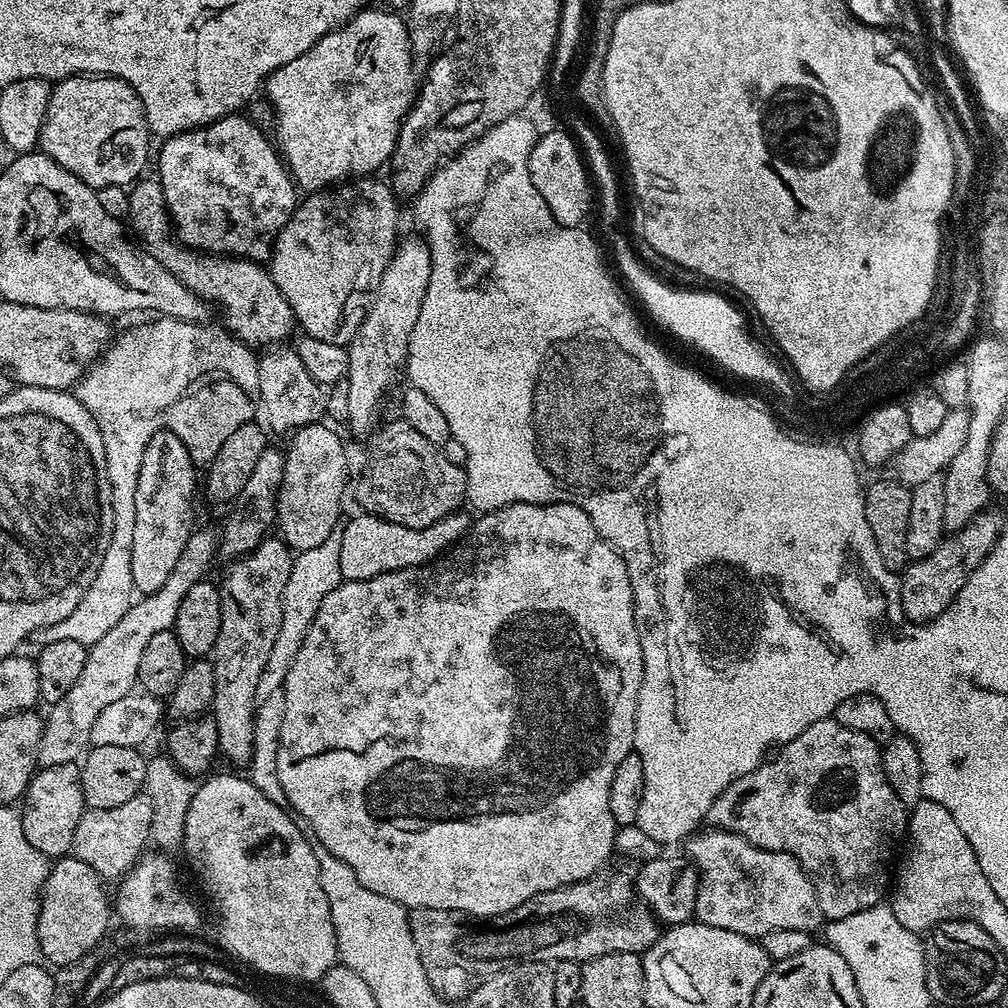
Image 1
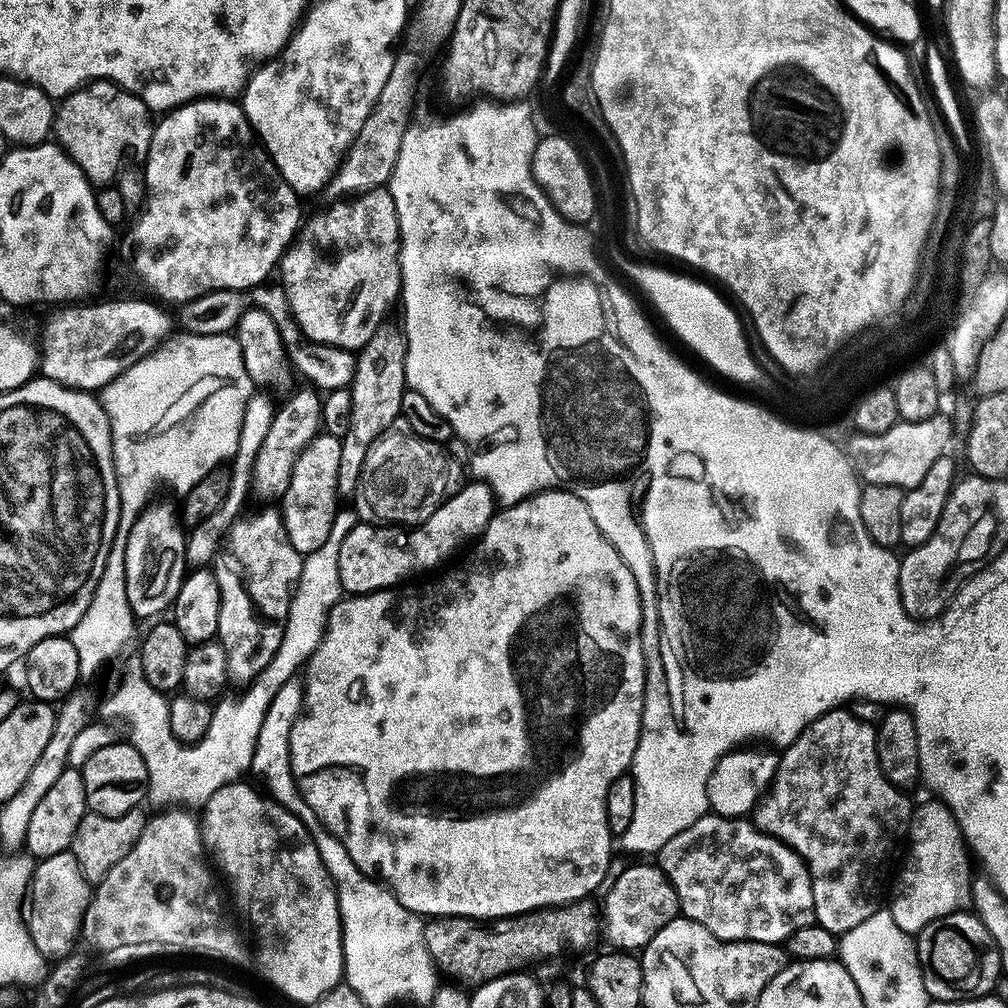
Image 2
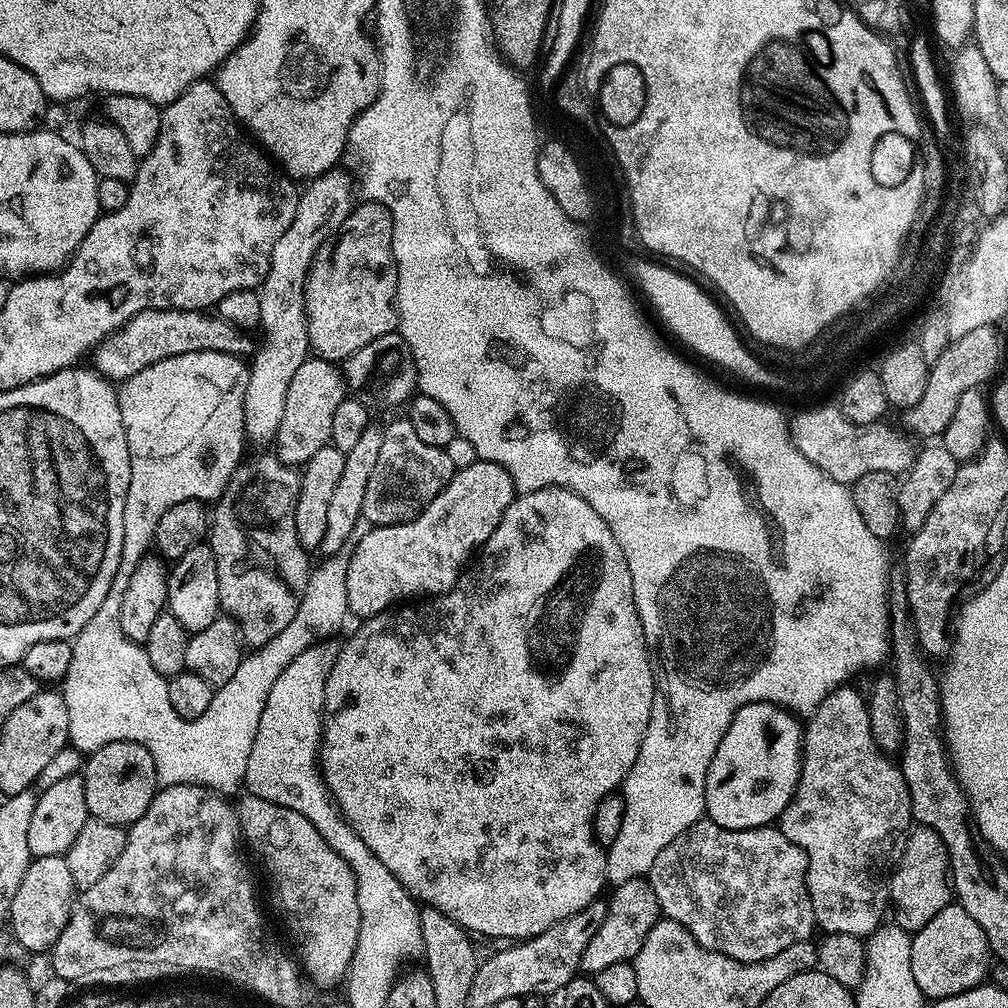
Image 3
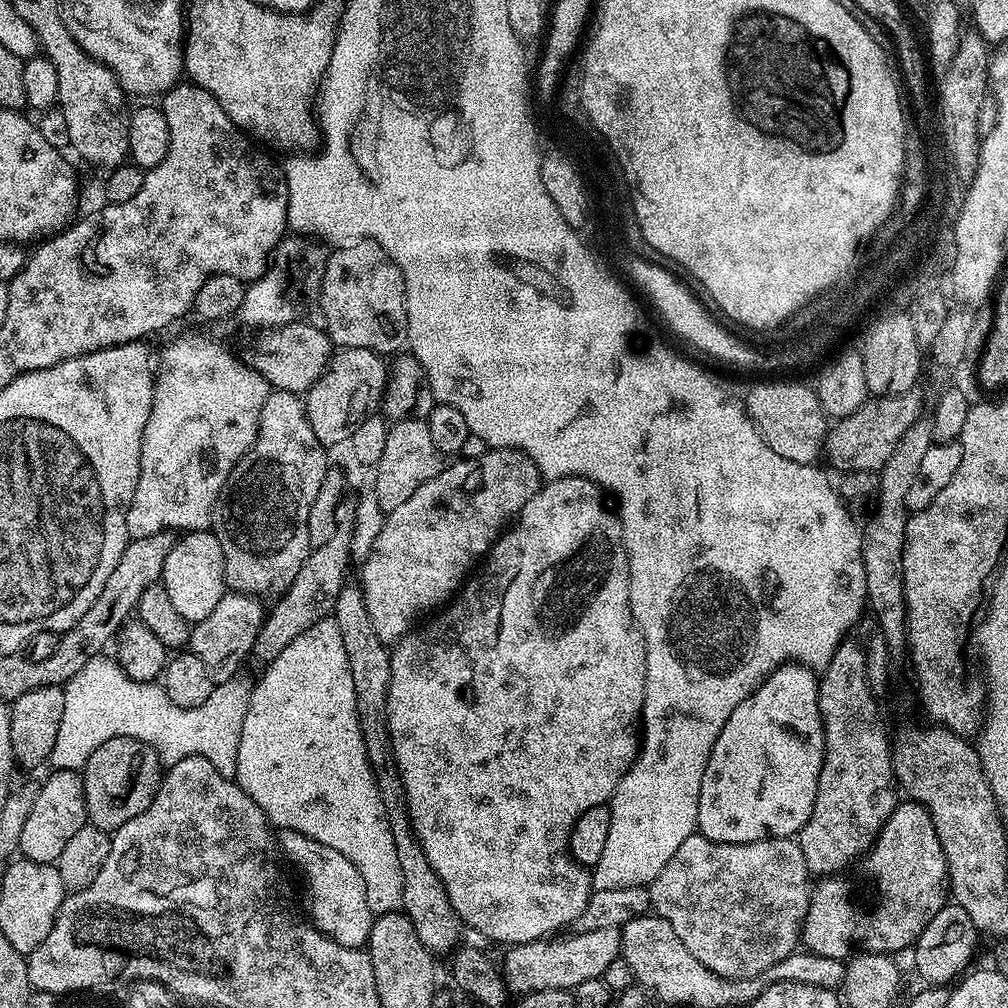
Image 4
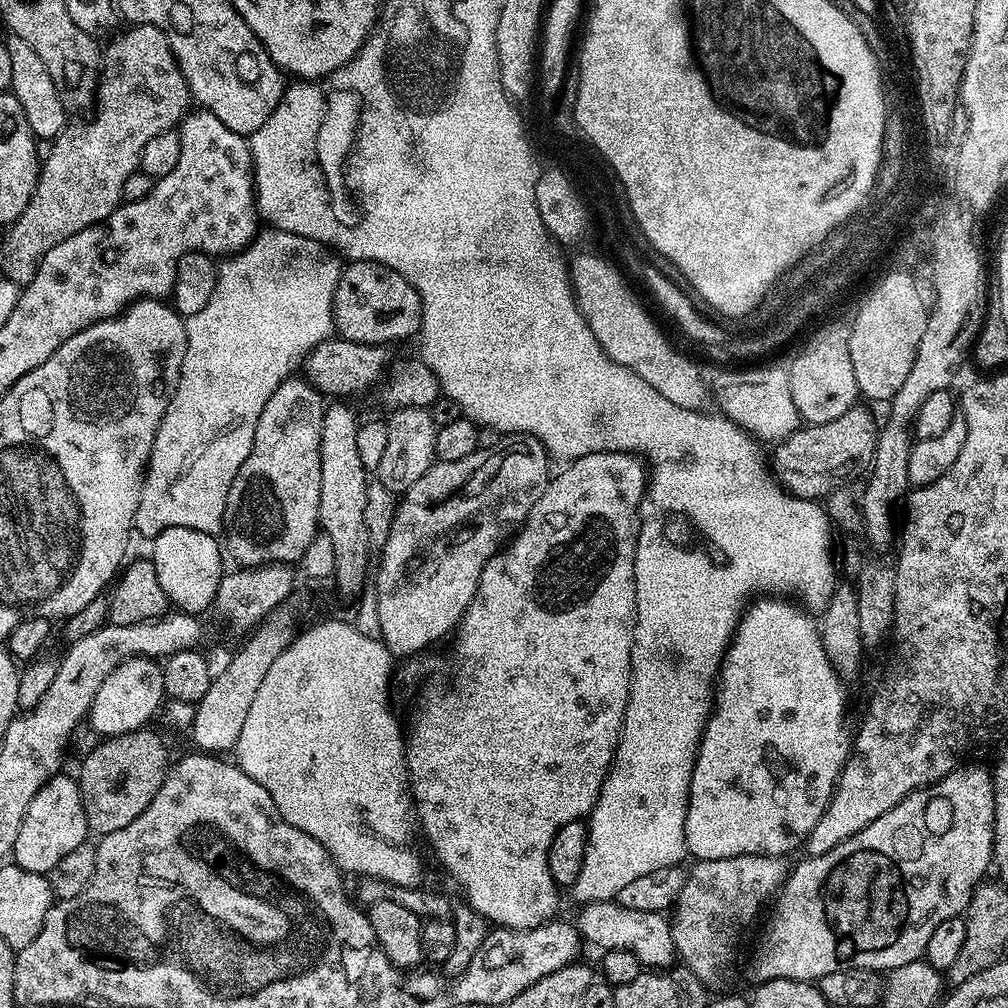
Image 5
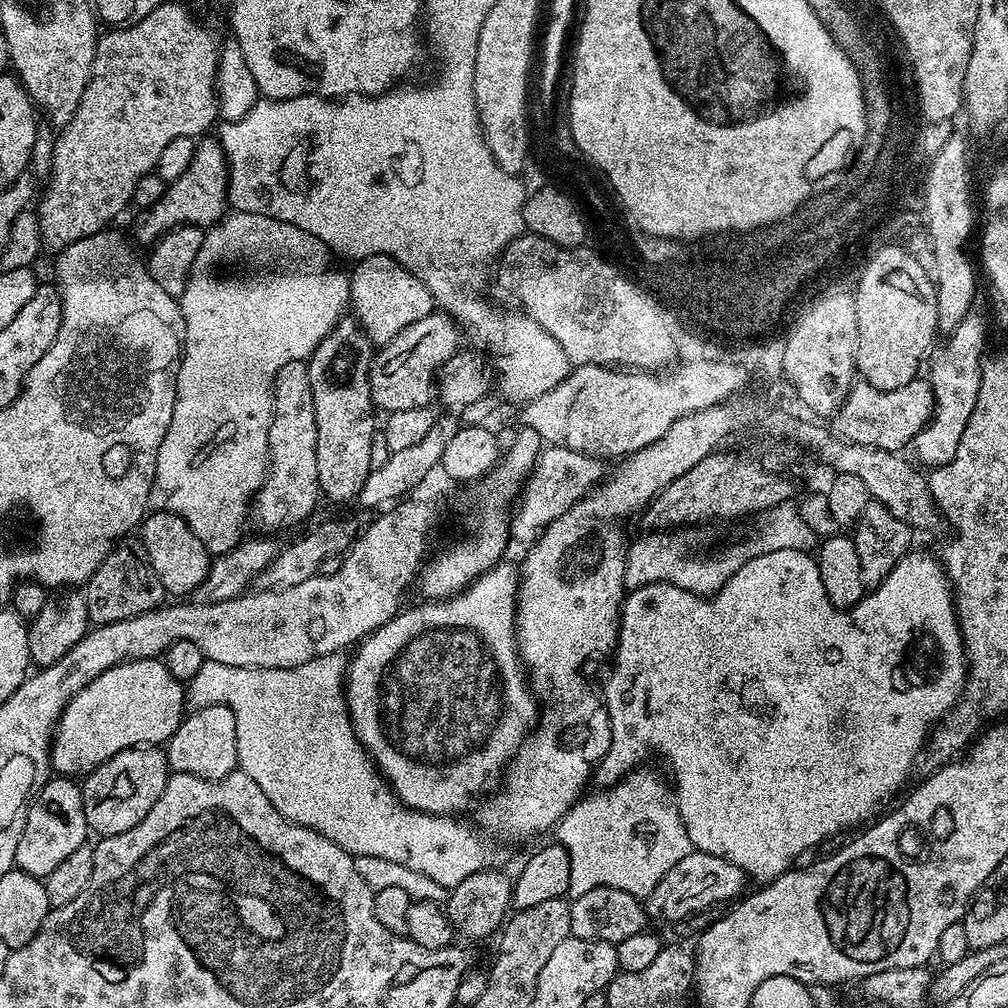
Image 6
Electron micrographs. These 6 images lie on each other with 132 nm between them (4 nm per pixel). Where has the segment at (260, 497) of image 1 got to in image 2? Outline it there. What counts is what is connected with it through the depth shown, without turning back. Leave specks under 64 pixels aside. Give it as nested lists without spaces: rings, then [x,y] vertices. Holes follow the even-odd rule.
[[[315,387],[300,388],[284,405],[280,404],[273,414],[273,422],[267,431],[266,439],[262,442],[253,466],[251,491],[270,502],[286,494],[290,486],[291,475],[294,474],[295,463],[299,456],[316,436],[322,432],[320,419],[324,405],[321,393]]]

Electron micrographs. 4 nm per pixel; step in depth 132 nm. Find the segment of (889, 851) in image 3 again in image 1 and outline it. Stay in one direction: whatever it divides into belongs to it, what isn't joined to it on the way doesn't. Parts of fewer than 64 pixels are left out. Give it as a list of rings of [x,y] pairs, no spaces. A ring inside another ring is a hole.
[[[835,718],[814,722],[814,726],[802,730],[800,736],[796,736],[792,740],[789,740],[787,744],[783,745],[775,753],[775,755],[777,754],[776,757],[773,755],[771,759],[761,764],[760,767],[755,768],[753,772],[733,782],[710,806],[706,817],[707,823],[713,829],[738,834],[759,848],[765,848],[771,852],[785,852],[786,854],[790,854],[803,866],[805,872],[812,877],[812,885],[818,898],[821,917],[825,921],[850,918],[850,914],[858,914],[858,910],[866,910],[870,906],[881,903],[885,899],[886,893],[890,888],[888,867],[892,864],[892,851],[895,850],[896,843],[900,839],[900,843],[905,839],[908,826],[908,812],[903,802],[898,798],[898,794],[894,794],[894,790],[882,770],[881,751],[881,745],[873,740],[871,736],[868,736],[866,733],[860,733],[858,730],[852,730],[847,726],[842,726]]]

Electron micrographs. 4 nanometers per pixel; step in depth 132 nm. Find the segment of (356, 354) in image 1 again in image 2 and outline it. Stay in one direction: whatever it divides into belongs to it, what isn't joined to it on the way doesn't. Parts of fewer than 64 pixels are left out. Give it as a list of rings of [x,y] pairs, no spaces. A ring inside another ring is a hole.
[[[392,322],[381,324],[380,329],[366,342],[363,348],[359,349],[356,358],[356,373],[350,385],[352,401],[354,402],[354,414],[352,415],[352,425],[350,430],[341,439],[342,456],[338,465],[337,490],[341,497],[351,497],[358,486],[358,478],[362,474],[362,462],[366,462],[366,450],[379,438],[391,424],[397,423],[401,419],[400,407],[402,398],[406,391],[406,381],[404,379],[404,363],[408,353],[408,343],[404,340],[403,331],[396,328]]]

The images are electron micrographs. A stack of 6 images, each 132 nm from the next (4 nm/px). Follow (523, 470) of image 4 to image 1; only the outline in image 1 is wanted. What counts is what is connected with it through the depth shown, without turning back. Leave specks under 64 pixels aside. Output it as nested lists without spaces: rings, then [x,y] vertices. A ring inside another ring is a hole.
[[[460,510],[452,512],[445,520],[425,528],[407,528],[404,524],[395,524],[380,516],[359,514],[339,529],[342,534],[342,551],[338,553],[338,562],[344,580],[365,580],[403,568],[419,568],[421,564],[437,559],[445,549],[468,535],[470,520],[462,513]]]

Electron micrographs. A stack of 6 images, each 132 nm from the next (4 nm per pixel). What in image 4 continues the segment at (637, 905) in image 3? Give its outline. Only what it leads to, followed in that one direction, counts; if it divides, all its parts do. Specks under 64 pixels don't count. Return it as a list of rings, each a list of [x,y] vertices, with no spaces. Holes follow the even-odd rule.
[[[603,928],[571,935],[511,945],[505,951],[508,953],[504,956],[504,968],[502,964],[502,975],[509,993],[527,994],[547,988],[571,990],[582,982],[601,979],[606,966],[621,959],[619,928]],[[560,938],[561,940],[556,940]]]

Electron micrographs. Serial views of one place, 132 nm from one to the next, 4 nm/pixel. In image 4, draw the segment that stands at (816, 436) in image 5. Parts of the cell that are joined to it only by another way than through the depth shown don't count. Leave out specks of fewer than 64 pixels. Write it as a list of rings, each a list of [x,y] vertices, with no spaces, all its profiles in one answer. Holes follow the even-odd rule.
[[[919,391],[899,392],[896,396],[872,396],[865,400],[862,406],[858,406],[858,410],[854,410],[854,414],[849,416],[841,416],[828,429],[826,437],[826,460],[833,464],[838,471],[843,474],[851,474],[854,472],[874,472],[879,473],[882,466],[886,466],[886,462],[890,458],[890,454],[894,454],[894,446],[898,446],[898,442],[902,438],[902,434],[906,434],[906,430],[910,430],[910,426],[914,426],[916,420],[921,419],[924,408],[924,400],[919,396]]]

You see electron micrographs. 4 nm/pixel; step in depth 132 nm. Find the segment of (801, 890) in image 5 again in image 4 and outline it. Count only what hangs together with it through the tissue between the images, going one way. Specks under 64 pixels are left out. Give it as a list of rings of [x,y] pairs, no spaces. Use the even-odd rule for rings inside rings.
[[[915,802],[897,803],[890,818],[886,818],[882,830],[877,834],[876,841],[859,860],[843,872],[815,881],[804,915],[803,947],[814,954],[822,954],[822,958],[842,961],[861,952],[887,956],[897,954],[903,948],[911,949],[922,930],[926,930],[930,918],[934,918],[934,914],[944,908],[947,882],[946,854],[942,854],[942,842],[938,842],[930,814]]]

